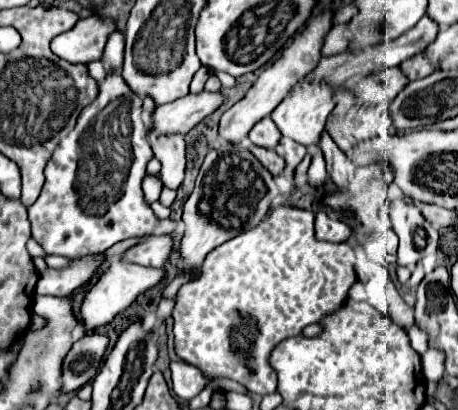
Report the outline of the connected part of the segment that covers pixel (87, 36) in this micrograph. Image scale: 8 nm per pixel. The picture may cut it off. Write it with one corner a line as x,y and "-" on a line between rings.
88,16
80,22
76,22
74,28
68,32
58,34
50,48
52,52
72,64
88,64
92,60
100,60
108,34
116,30
116,22
106,20
94,20
94,16

